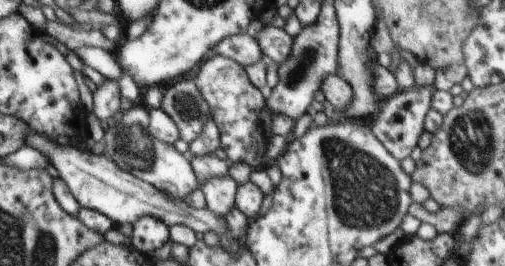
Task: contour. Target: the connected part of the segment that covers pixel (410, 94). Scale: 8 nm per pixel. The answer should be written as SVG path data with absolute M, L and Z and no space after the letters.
M414 85L408 90L400 90L394 96L382 101L379 110L367 121L376 138L382 142L384 148L396 158L404 160L412 154L412 150L418 146L420 137L424 134L425 118L431 109L431 98L434 88L419 87Z

